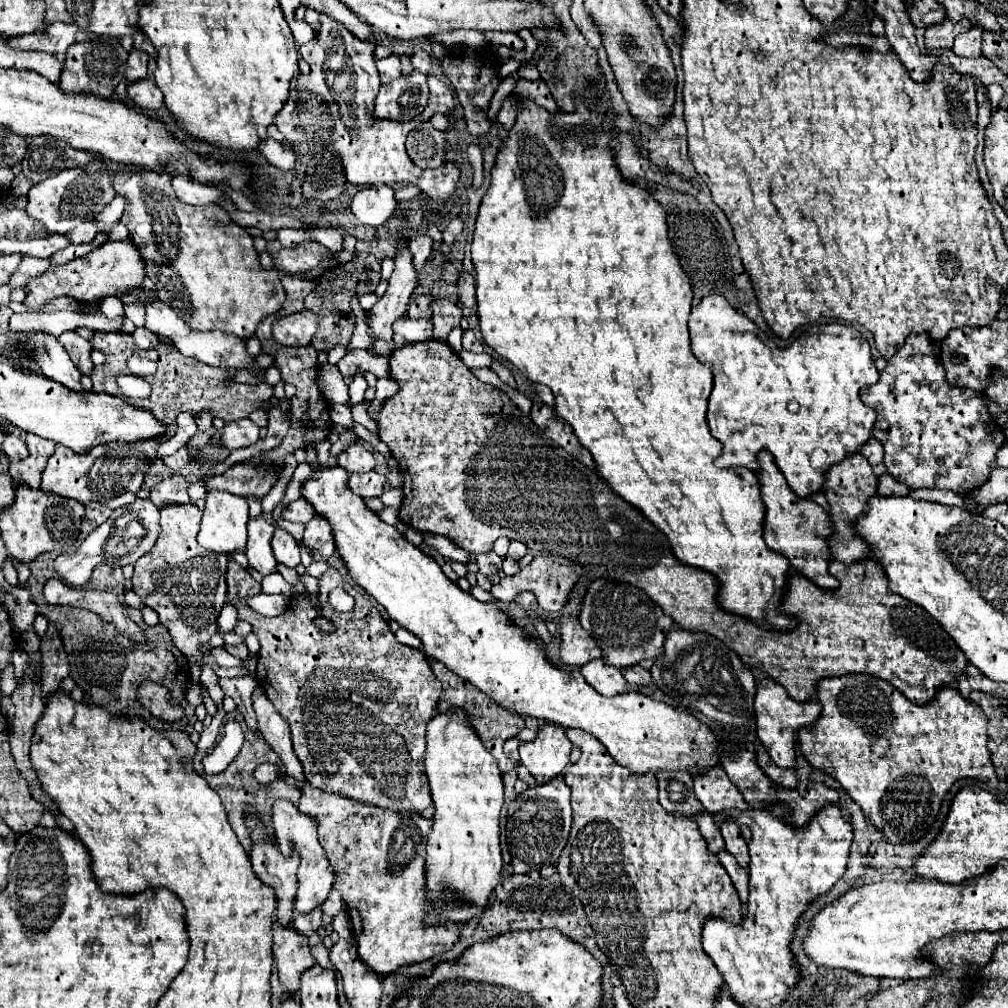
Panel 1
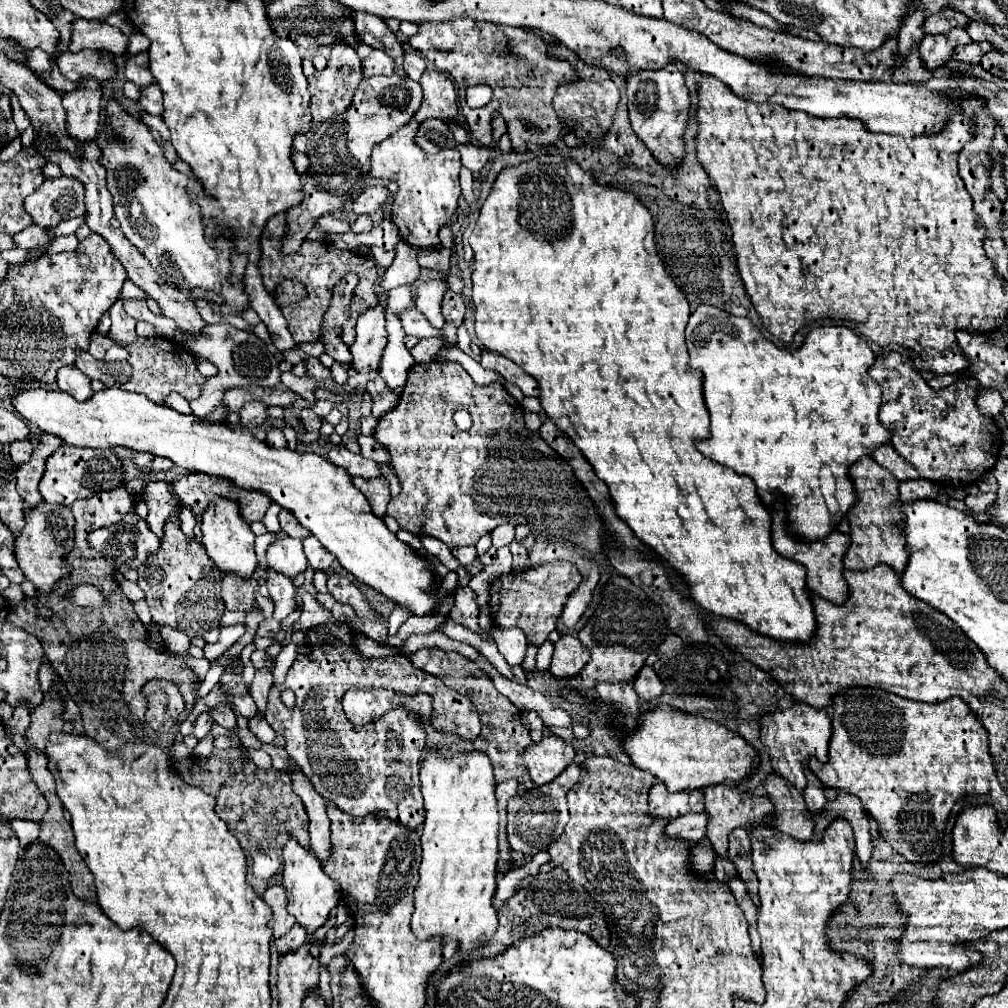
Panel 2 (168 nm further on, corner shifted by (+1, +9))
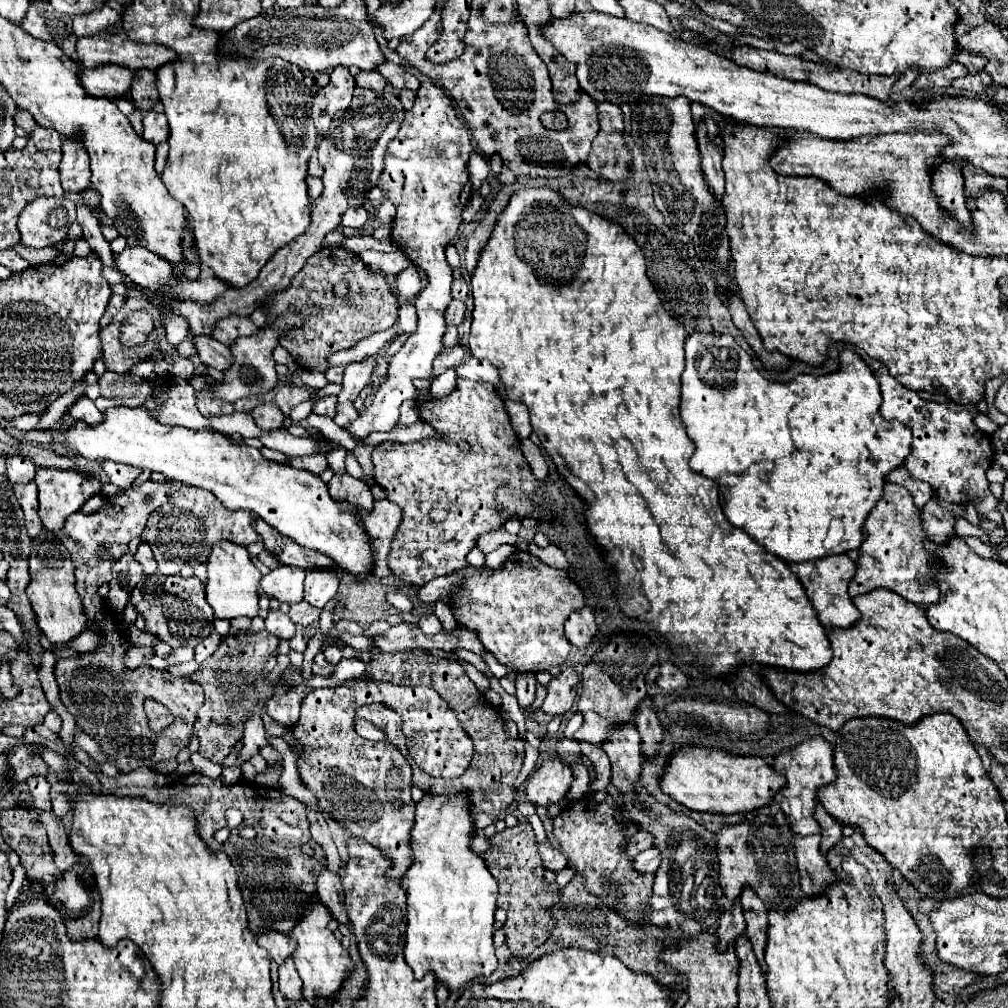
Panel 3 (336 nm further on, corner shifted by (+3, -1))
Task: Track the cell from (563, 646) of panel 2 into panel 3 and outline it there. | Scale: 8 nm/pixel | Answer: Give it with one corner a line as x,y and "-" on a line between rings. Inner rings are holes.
564,666
562,672
554,676
546,688
548,688
548,696
542,704
542,710
550,714
562,714
570,710
578,698
580,676
574,666

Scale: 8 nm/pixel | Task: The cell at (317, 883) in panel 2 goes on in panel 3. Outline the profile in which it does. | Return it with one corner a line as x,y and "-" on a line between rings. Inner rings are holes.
312,894
312,898
308,898
308,902
306,902
304,918
300,918
300,922
296,922
294,930
290,930
290,934
288,934
296,942
296,954
292,958
298,968
300,978
304,982
302,994
308,1000
314,1000
314,996
334,998
338,988
342,986
342,980
346,978
348,970
352,968
348,952
342,948
342,944
328,930
330,920
332,920
330,910
318,900
316,894

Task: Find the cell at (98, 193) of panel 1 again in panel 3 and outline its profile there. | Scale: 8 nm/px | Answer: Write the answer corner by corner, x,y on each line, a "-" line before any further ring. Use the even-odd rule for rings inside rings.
36,198
20,214
22,244
46,248
60,242
76,220
76,204
68,198

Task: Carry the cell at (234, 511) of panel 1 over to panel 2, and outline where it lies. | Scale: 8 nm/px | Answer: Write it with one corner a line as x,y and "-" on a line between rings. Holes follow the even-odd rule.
214,500
202,516
202,538
204,538
204,548
214,562
214,566
222,574
236,574
244,580
248,580
254,570
256,570
256,552
254,552
254,534
250,530
250,524
238,516
238,506
234,500

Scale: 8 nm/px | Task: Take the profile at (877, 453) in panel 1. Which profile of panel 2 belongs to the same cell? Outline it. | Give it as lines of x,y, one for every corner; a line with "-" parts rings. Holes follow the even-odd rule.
882,446
878,450
874,450
872,458
886,470
890,470
898,480
912,480
912,478
922,478
902,456
898,456
894,452
894,448
888,446

